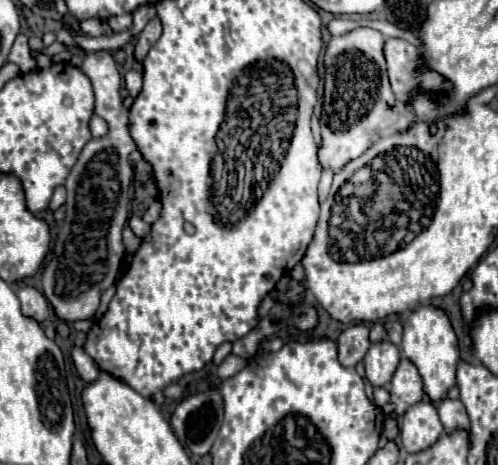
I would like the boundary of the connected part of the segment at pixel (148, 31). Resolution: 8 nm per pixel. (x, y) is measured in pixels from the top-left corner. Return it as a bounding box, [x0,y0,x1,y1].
[134,18,162,60]

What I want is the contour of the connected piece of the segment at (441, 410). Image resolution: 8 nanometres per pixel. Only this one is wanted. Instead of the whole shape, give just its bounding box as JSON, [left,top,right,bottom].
[436,398,470,434]

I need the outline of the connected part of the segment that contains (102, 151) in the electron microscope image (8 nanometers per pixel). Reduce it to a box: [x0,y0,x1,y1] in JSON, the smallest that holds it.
[42,52,136,322]

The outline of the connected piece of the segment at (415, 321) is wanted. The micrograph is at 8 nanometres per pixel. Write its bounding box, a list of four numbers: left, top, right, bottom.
[402,306,460,402]

